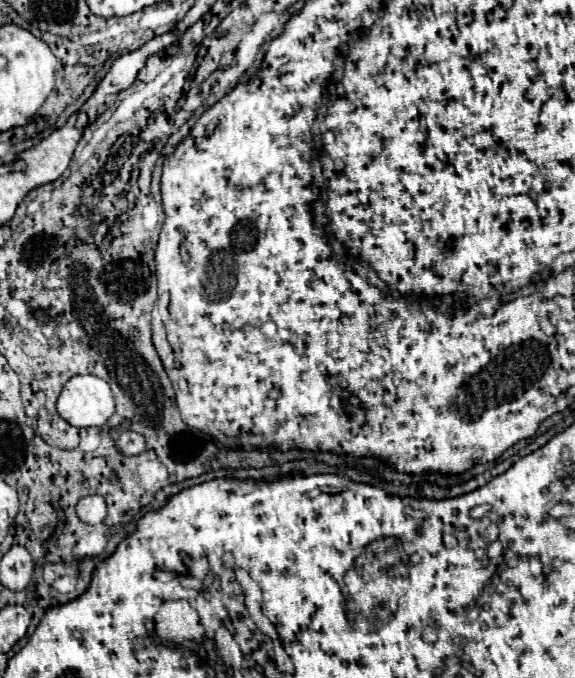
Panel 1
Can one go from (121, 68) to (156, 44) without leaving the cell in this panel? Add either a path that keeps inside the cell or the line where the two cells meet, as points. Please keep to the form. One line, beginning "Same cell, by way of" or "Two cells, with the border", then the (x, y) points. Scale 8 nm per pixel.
Same cell, by way of (138, 57)

